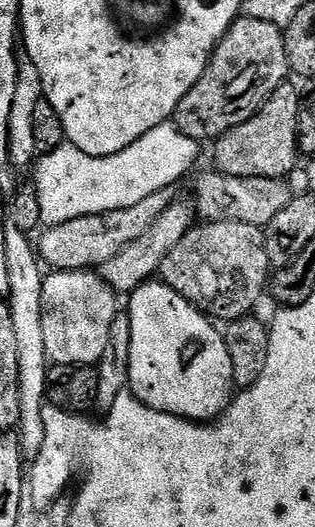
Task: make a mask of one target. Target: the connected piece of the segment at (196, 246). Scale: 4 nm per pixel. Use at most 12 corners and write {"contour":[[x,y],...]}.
{"contour":[[194,224],[159,278],[210,319],[252,315],[265,230]]}

